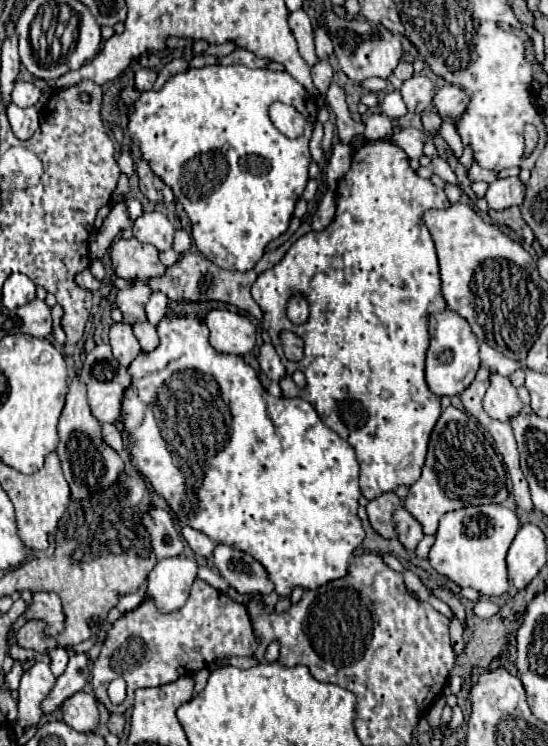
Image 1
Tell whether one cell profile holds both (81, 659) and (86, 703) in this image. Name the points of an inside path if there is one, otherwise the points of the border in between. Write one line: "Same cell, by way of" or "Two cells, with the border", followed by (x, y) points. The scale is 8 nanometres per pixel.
Two cells, with the border (60, 708), (60, 706), (65, 702), (65, 699), (68, 699), (69, 697), (71, 697), (71, 695), (74, 695), (79, 691), (87, 689)

